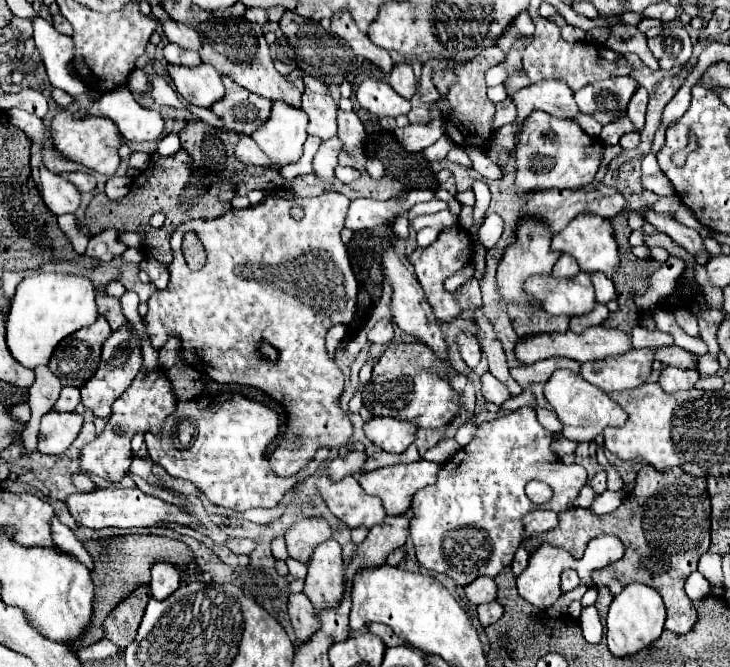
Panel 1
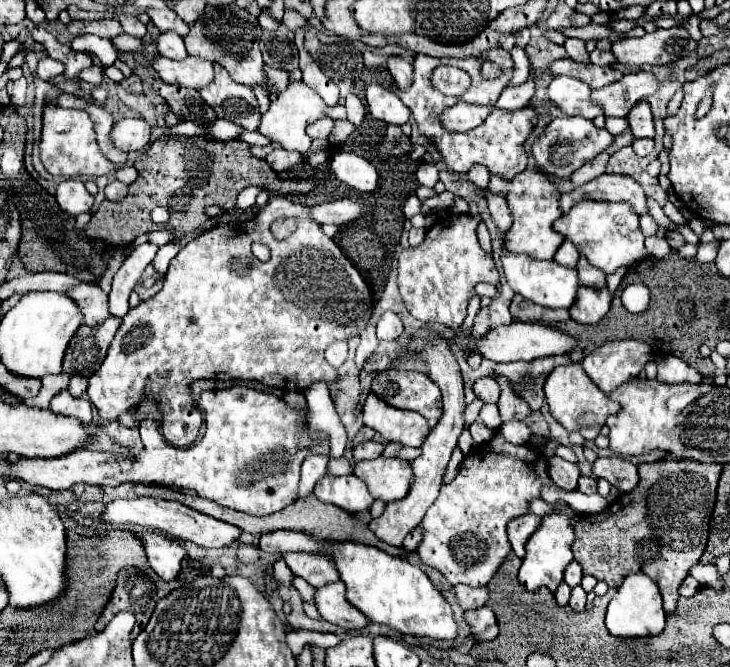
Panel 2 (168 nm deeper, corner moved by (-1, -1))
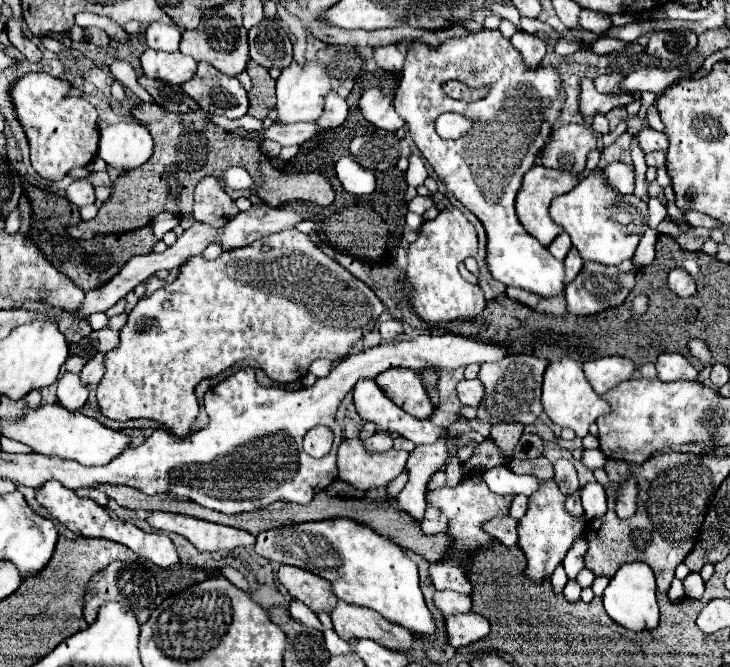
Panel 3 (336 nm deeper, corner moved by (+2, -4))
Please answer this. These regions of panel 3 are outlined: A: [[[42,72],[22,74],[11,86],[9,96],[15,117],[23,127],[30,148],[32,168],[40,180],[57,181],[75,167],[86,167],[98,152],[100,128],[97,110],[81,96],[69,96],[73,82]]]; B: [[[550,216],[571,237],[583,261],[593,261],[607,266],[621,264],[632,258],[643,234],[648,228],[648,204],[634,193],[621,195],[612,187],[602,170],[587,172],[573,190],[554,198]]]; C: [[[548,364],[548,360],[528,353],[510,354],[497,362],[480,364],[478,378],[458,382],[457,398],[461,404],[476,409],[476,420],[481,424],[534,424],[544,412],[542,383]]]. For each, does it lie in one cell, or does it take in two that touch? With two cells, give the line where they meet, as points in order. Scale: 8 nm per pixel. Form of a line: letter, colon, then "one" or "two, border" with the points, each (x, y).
A: one
B: one
C: two, border (478, 378), (483, 387), (483, 398), (476, 409)

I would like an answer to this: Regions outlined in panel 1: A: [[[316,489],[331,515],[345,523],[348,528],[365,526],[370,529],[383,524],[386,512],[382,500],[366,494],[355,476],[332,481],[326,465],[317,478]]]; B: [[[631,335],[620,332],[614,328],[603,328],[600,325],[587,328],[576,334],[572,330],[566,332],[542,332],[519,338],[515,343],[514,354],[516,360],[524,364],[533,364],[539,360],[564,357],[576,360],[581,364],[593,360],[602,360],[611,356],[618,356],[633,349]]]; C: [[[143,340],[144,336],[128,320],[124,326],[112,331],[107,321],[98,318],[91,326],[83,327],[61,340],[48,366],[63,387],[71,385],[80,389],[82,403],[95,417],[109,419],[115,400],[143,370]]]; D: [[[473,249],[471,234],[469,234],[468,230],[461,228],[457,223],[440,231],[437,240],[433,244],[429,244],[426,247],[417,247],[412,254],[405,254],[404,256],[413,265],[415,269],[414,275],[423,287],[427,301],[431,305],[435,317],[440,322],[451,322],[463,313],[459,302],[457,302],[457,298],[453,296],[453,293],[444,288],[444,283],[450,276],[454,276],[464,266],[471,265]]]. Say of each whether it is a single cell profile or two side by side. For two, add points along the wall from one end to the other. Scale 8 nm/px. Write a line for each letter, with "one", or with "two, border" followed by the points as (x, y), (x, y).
A: one
B: one
C: two, border (112, 331), (101, 346), (97, 368), (80, 389)
D: one

